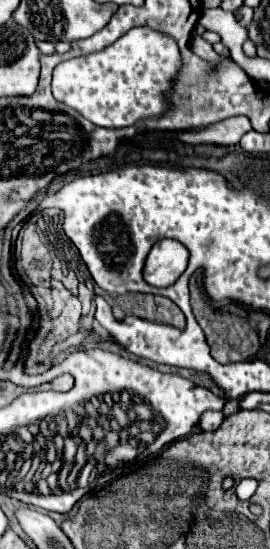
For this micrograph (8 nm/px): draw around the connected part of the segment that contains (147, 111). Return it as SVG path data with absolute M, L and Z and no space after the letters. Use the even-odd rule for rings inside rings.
M136 27L100 53L60 63L54 69L52 93L94 125L124 129L142 119L158 119L170 111L170 93L180 67L182 57L174 39L150 27Z

